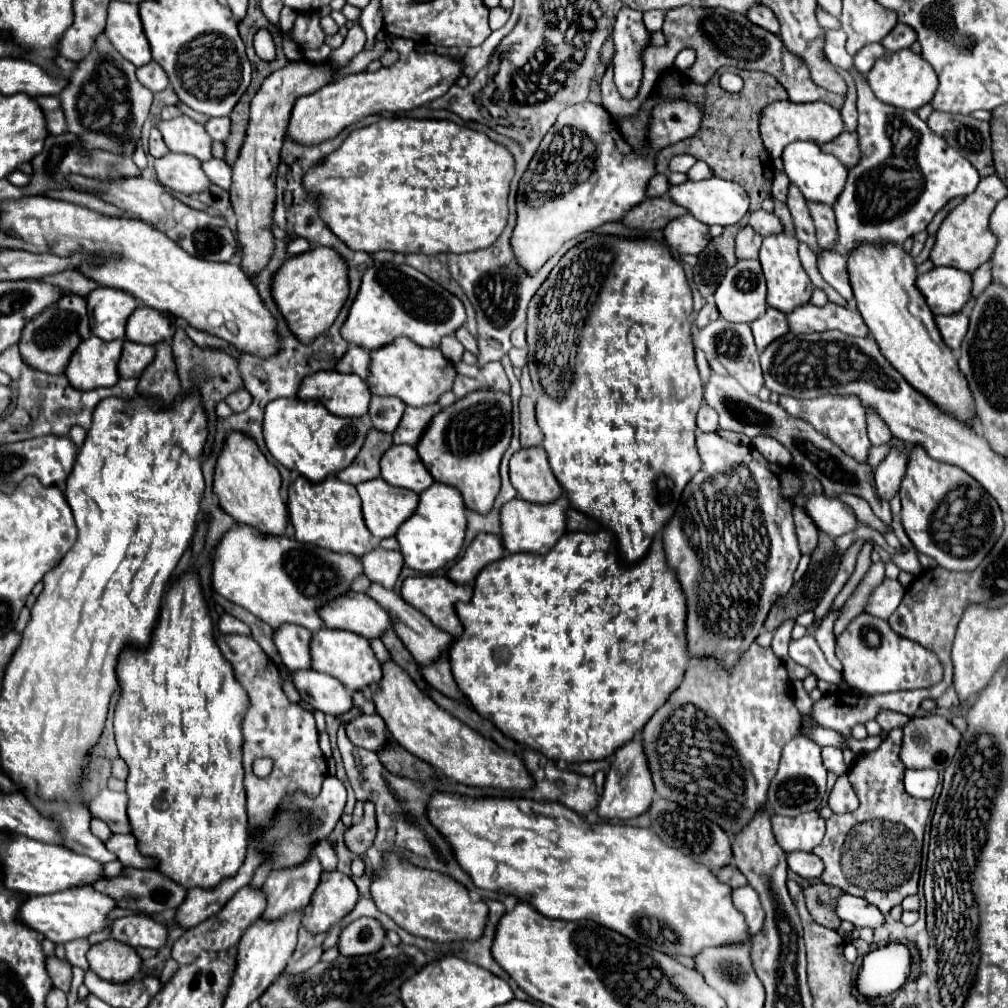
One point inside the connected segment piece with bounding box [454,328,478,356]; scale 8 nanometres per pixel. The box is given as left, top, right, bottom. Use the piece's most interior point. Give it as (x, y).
(468, 341)

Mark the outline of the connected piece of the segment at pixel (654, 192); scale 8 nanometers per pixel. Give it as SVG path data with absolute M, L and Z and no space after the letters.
M656 174L656 176L650 180L648 196L650 196L650 198L654 198L654 196L668 196L668 190L670 190L668 176L666 176L666 174Z

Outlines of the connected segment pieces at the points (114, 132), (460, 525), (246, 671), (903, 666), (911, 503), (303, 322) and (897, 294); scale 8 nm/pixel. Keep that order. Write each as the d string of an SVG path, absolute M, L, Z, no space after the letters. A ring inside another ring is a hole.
M102 34L100 40L96 40L96 48L78 62L78 68L70 74L70 84L60 94L60 100L64 100L64 112L68 112L68 130L76 132L90 148L132 154L150 112L152 92L138 82L136 66L124 60Z
M434 482L428 490L420 494L420 504L416 512L398 528L396 540L404 556L404 564L416 572L432 574L444 568L448 562L456 560L466 532L466 506L458 490L452 486Z
M222 634L216 640L220 652L224 658L234 666L236 678L242 682L242 686L248 690L250 696L250 708L248 716L244 718L244 786L246 786L246 810L248 810L248 852L244 858L244 864L232 878L224 878L214 888L190 888L184 904L178 908L178 924L184 928L192 928L212 914L220 912L222 906L232 898L236 890L250 884L256 868L266 860L272 846L268 840L262 838L266 830L274 826L276 814L280 810L280 804L284 796L304 792L310 798L316 798L320 794L322 782L326 778L326 758L318 746L318 732L312 712L302 708L300 704L292 704L282 688L282 678L276 668L276 664L264 654L260 644L252 636L240 636L240 634ZM258 758L270 758L274 762L272 774L266 778L258 778L252 772L252 764Z
M872 614L856 616L836 640L836 656L844 670L842 676L850 688L868 694L884 694L896 690L928 688L942 678L942 666L924 646L896 634L888 620L880 620Z
M920 446L910 448L900 486L902 524L918 552L932 556L946 570L972 570L992 550L1002 534L1002 512L978 480L954 464L932 460Z
M324 246L290 256L276 272L272 282L272 296L282 316L286 318L290 330L300 340L304 340L304 344L308 344L308 340L314 340L316 336L320 336L320 332L326 332L332 326L348 294L350 294L348 264L336 250Z
M884 242L884 246L882 244L858 244L856 248L852 248L852 252L848 252L848 276L850 276L850 284L854 290L856 304L858 304L858 312L862 314L864 324L868 326L872 338L876 338L876 344L884 352L886 360L902 376L906 376L906 380L912 386L916 386L918 392L928 396L944 412L948 412L964 422L970 416L974 416L970 410L972 394L968 392L968 382L964 380L964 374L960 372L958 362L954 360L952 350L942 342L942 336L934 324L934 316L932 316L928 304L924 302L924 298L918 294L918 290L914 286L916 264L914 264L914 258L910 256L910 252L906 252L904 246L892 244L892 242Z

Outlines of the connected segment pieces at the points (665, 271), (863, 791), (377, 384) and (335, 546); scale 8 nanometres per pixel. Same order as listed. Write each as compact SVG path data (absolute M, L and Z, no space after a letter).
M594 234L584 242L570 248L562 260L552 268L544 284L536 290L534 298L528 304L526 316L526 342L528 342L528 370L536 392L536 420L544 434L544 450L548 452L548 460L552 472L562 484L564 492L570 498L570 504L596 518L604 528L612 530L618 538L620 552L626 562L638 562L646 556L652 538L656 532L664 528L668 518L672 516L684 486L692 480L692 476L700 470L700 458L694 444L696 430L696 412L702 402L702 380L694 360L694 344L692 344L692 290L686 278L682 264L672 256L670 248L654 238L626 238L626 236L608 236Z
M894 728L888 732L888 738L872 752L860 754L852 768L848 770L850 784L860 800L858 810L850 814L834 814L826 820L826 836L814 848L814 854L822 858L826 864L822 882L842 888L844 892L868 900L872 906L878 906L884 914L888 914L894 906L902 904L902 900L910 894L918 894L918 878L920 878L920 860L922 860L922 838L924 828L930 818L930 800L918 800L908 796L904 790L904 764L900 764L898 750L902 742L902 728Z
M396 340L396 344L388 344L388 348L380 348L380 352L372 352L368 386L372 394L380 396L396 396L406 406L428 406L436 404L438 398L452 390L452 382L456 378L454 364L448 362L438 348L416 348L412 340Z
M298 476L288 486L288 512L296 530L296 540L300 542L310 542L332 552L352 552L356 556L364 556L374 548L370 542L372 536L362 520L356 486L346 484L336 476L328 476L320 484L312 484L304 476Z

